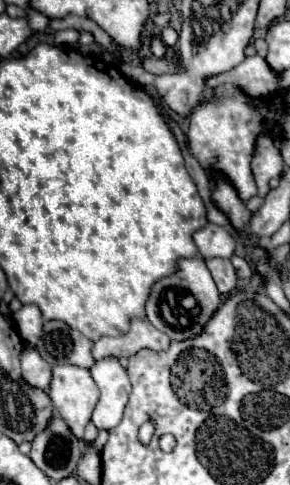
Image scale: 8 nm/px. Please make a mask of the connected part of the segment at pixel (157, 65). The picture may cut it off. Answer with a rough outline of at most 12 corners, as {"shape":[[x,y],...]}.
{"shape":[[139,57],[141,67],[153,75],[175,71],[179,57]]}

